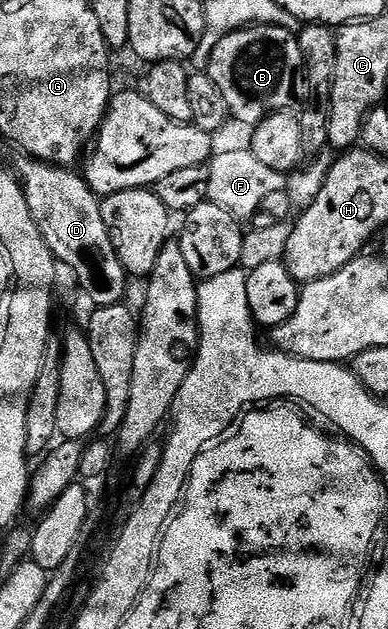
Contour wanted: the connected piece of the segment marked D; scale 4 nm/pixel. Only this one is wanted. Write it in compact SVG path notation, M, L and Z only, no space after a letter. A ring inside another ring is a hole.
M29 156L19 157L16 177L22 183L22 191L28 200L28 212L44 236L44 244L76 272L77 289L92 296L97 307L116 306L126 294L128 275L116 256L116 248L104 228L104 216L99 195L92 192L77 169L65 166L51 166Z

